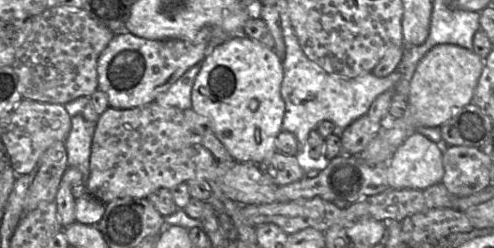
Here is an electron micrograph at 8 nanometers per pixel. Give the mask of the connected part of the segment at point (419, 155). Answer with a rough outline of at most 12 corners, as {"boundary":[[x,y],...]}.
{"boundary":[[415,132],[387,163],[392,189],[442,182],[442,148]]}

